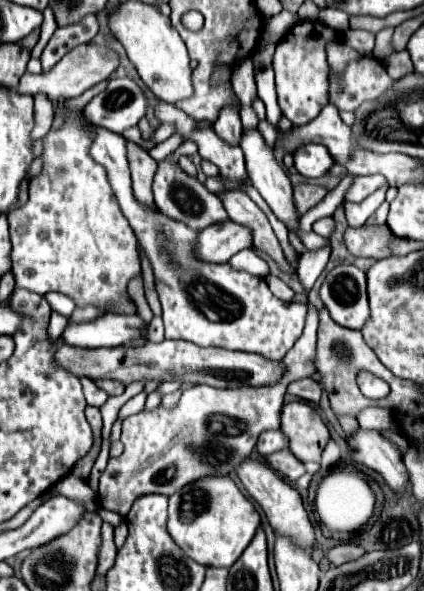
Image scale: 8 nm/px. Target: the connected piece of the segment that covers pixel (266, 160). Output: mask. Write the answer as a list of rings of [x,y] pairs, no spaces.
[[[249,129],[249,131],[243,133],[241,149],[243,149],[243,153],[245,153],[249,181],[251,181],[251,185],[261,193],[261,197],[267,201],[267,205],[269,205],[271,211],[273,211],[273,215],[275,215],[279,221],[283,221],[283,223],[287,225],[287,229],[301,239],[301,243],[305,245],[305,249],[323,247],[323,245],[325,245],[325,239],[323,239],[323,237],[315,235],[313,231],[301,231],[301,227],[299,227],[299,213],[295,211],[295,205],[293,205],[291,181],[289,181],[285,169],[277,165],[277,161],[275,161],[275,157],[273,157],[273,151],[265,145],[265,141],[263,141],[263,137],[259,135],[257,129]]]

